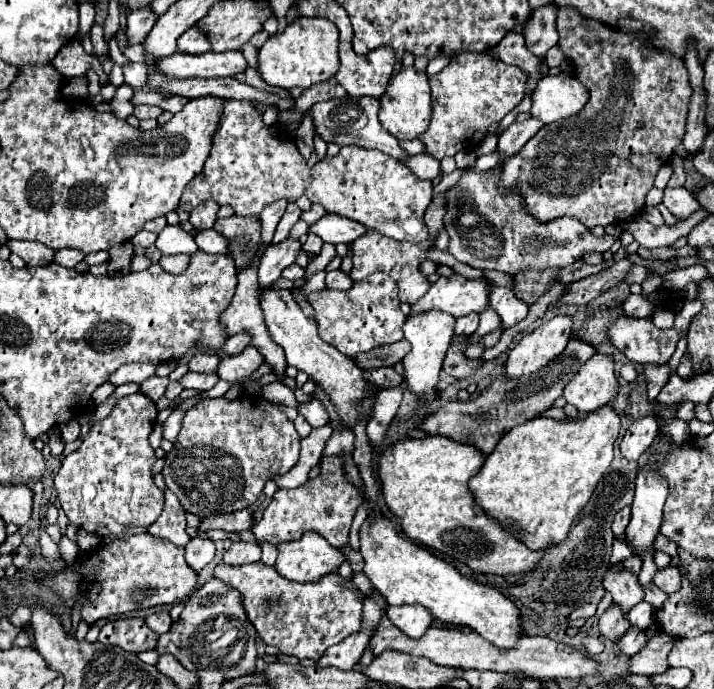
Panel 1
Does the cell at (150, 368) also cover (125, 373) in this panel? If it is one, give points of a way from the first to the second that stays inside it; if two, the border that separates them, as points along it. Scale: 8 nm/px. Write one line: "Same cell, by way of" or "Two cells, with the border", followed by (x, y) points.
Same cell, by way of (138, 374)

